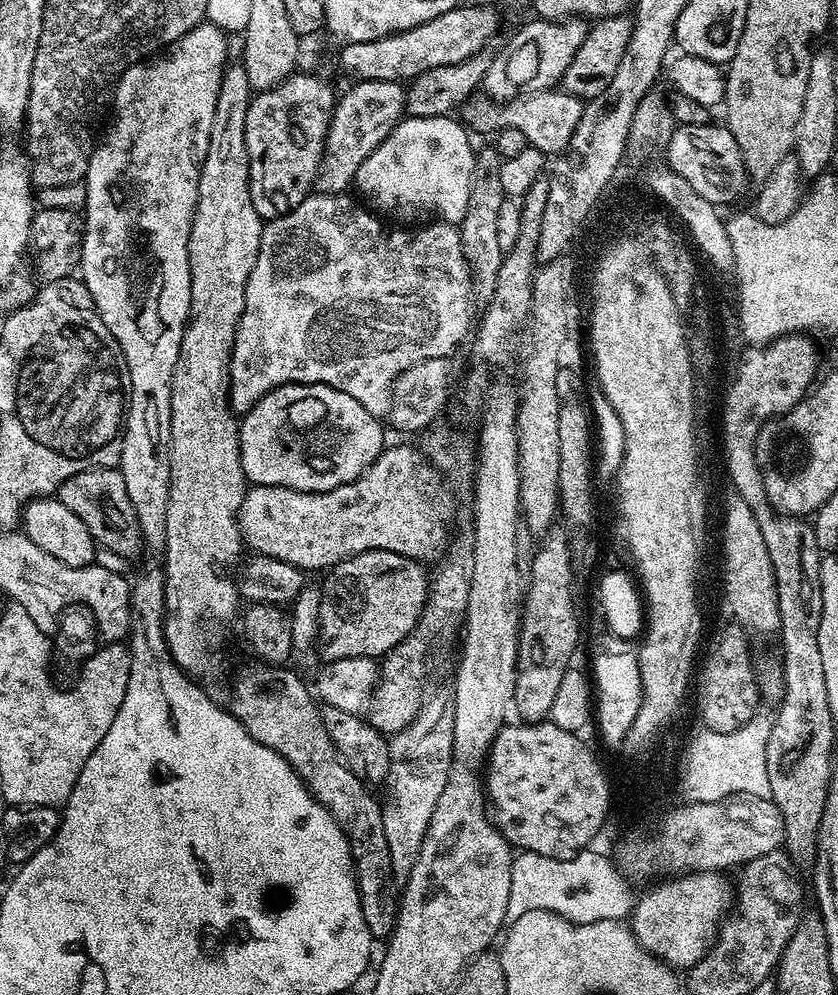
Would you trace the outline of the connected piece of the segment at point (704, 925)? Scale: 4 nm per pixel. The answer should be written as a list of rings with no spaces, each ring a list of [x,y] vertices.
[[[719,871],[686,872],[657,883],[657,888],[641,895],[632,909],[630,927],[636,941],[673,969],[696,967],[709,955],[708,947],[716,940],[720,919],[728,912],[728,899],[734,896],[722,877]]]

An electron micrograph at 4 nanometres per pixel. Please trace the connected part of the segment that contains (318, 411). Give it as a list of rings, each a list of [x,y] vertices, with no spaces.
[[[283,384],[270,390],[270,394],[263,396],[249,412],[243,413],[242,419],[239,421],[240,457],[244,475],[253,485],[282,486],[283,488],[293,488],[299,492],[329,492],[338,486],[354,482],[380,457],[386,447],[384,432],[380,429],[380,424],[381,421],[373,416],[370,410],[366,410],[366,406],[362,406],[362,402],[350,398],[350,394],[342,394],[342,390],[334,390],[325,384]]]

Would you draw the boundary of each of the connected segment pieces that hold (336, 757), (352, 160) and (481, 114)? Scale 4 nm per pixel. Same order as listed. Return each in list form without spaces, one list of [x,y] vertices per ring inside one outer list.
[[[263,662],[242,669],[232,692],[230,711],[262,746],[270,746],[270,750],[292,763],[292,769],[307,784],[317,802],[340,823],[352,846],[363,920],[375,939],[387,939],[396,927],[402,892],[398,886],[396,889],[398,878],[394,874],[394,862],[390,860],[386,829],[382,826],[384,809],[381,801],[372,797],[373,789],[345,763],[327,733],[313,693],[304,685],[303,678],[290,669]]]
[[[360,80],[356,82],[356,85],[349,90],[348,93],[341,95],[336,101],[336,106],[332,110],[332,122],[328,128],[328,138],[326,141],[326,151],[324,154],[324,162],[320,166],[318,173],[318,188],[321,193],[324,194],[344,194],[353,187],[358,170],[362,166],[362,162],[366,162],[366,158],[370,158],[370,154],[376,149],[390,133],[400,125],[401,120],[405,119],[406,116],[406,88],[403,83],[394,80]]]
[[[567,90],[537,92],[507,102],[497,102],[487,95],[484,95],[485,97],[482,95],[469,99],[468,103],[463,105],[463,123],[473,133],[491,132],[491,134],[496,134],[501,130],[517,128],[528,139],[527,143],[541,154],[560,152],[564,147],[564,150],[567,149],[573,143],[576,128],[586,109],[585,101],[578,96],[573,96]]]

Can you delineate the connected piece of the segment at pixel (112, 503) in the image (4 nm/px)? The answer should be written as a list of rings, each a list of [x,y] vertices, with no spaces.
[[[119,467],[91,468],[66,478],[66,482],[62,482],[58,489],[58,499],[62,506],[74,510],[74,514],[78,514],[82,522],[86,522],[86,530],[90,530],[99,547],[109,548],[127,558],[134,558],[139,554],[142,533],[134,523],[130,490],[126,488],[124,475],[120,473]]]

